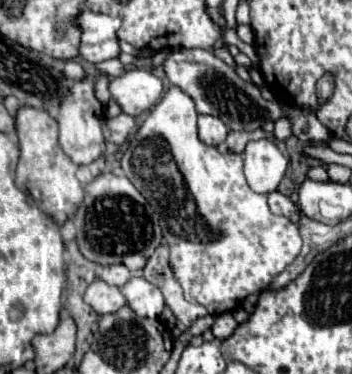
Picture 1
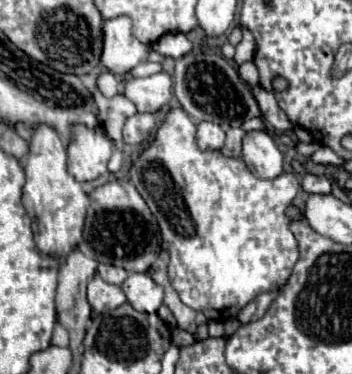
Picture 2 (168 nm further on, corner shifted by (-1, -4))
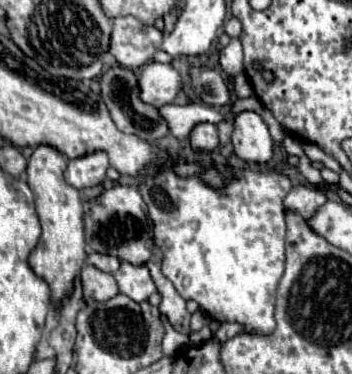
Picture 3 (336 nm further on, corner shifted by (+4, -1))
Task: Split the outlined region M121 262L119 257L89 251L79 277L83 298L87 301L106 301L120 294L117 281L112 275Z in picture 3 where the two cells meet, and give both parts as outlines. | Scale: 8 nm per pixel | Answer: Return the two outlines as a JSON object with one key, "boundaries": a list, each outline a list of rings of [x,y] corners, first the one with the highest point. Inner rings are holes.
{"boundaries":[[[[89,251],[86,265],[95,266],[98,270],[109,272],[113,275],[120,267],[122,260],[119,257],[111,256],[108,254],[99,254],[94,251]]],[[[84,265],[80,272],[81,293],[85,300],[106,301],[120,294],[115,278],[109,272],[98,270],[95,266]]]]}

